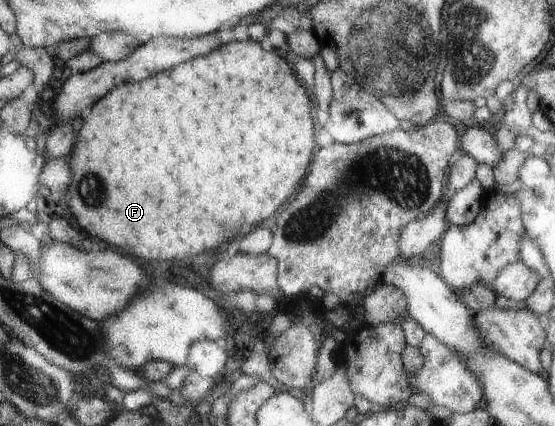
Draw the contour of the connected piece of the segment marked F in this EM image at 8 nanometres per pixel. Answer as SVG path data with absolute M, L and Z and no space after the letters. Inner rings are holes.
M232 41L216 51L212 51L206 57L200 57L196 61L186 61L184 65L178 65L176 69L168 69L164 73L158 73L146 81L140 83L122 83L108 97L98 101L90 113L90 117L84 121L84 127L78 133L78 141L74 145L70 167L72 167L72 181L68 187L70 195L70 211L76 217L76 223L82 231L88 235L108 241L112 247L118 247L130 255L144 257L144 259L188 259L204 249L216 249L224 241L232 241L240 227L250 225L256 227L264 219L272 217L298 189L302 179L308 175L312 157L314 157L314 107L308 91L300 85L294 69L288 65L288 61L274 53L262 49L256 41Z

